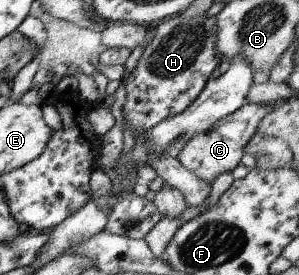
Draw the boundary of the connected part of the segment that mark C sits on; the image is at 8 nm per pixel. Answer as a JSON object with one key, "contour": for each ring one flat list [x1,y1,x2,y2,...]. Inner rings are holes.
{"contour":[[246,103,242,105,238,110,215,121,209,127,210,130,206,130,204,134,192,136,190,141,184,144,184,148,180,150,176,159,184,168,188,168,196,178,200,178,202,182,212,183,218,174,231,172,236,168,244,154,245,144,256,134,254,131,258,122,272,109,272,106,264,106,264,104]]}

